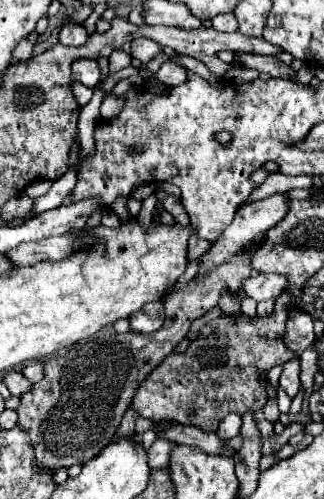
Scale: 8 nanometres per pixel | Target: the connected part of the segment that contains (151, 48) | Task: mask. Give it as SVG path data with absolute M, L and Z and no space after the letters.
M137 39L137 41L131 41L131 53L135 57L137 57L137 53L147 53L147 61L149 61L157 53L161 53L161 45L157 45L155 41L149 41L149 39Z

